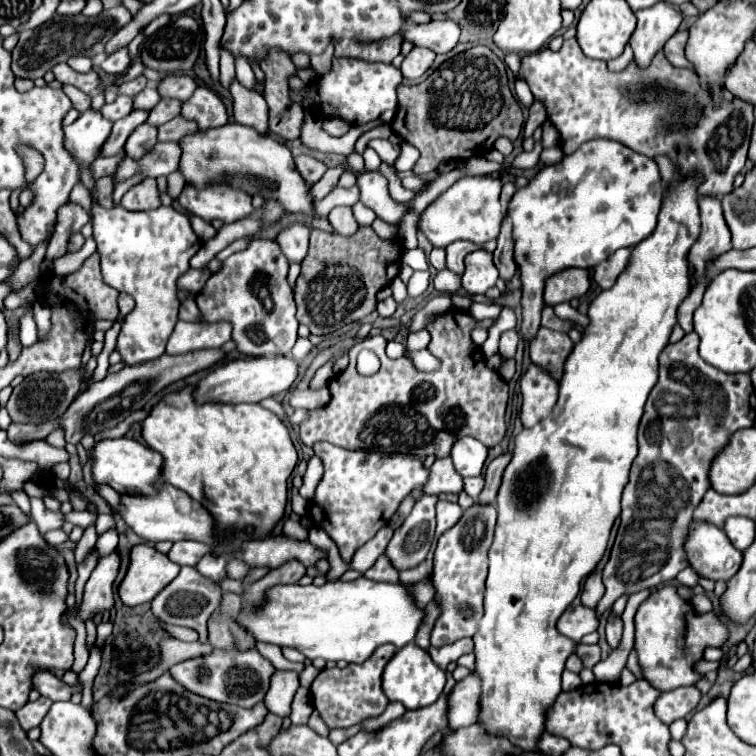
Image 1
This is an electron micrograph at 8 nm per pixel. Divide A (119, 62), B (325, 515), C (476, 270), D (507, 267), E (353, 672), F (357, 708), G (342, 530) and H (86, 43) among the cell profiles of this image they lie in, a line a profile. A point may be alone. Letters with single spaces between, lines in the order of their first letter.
A
B G
C
D
E F
H

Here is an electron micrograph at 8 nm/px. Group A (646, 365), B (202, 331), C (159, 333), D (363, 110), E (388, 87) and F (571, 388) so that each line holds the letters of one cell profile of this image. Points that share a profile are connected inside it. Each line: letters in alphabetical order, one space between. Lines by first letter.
A F
B
C
D E

